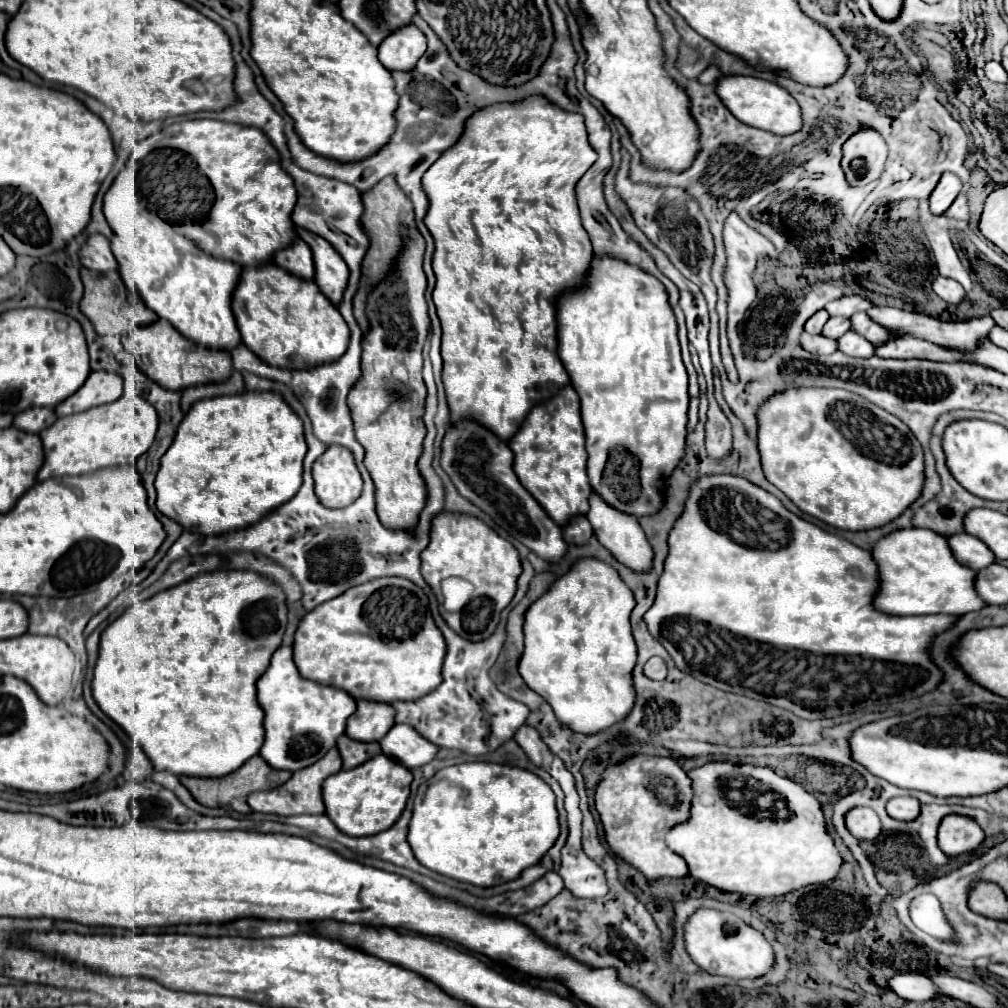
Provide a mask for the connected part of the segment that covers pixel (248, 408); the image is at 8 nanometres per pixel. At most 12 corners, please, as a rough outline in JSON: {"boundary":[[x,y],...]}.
{"boundary":[[276,392],[198,400],[156,506],[218,536],[302,484],[304,424]]}

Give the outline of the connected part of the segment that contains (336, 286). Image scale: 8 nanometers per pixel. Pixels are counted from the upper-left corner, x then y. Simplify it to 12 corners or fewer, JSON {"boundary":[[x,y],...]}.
{"boundary":[[296,226],[314,256],[314,282],[340,304],[348,282],[342,256],[320,236]]}

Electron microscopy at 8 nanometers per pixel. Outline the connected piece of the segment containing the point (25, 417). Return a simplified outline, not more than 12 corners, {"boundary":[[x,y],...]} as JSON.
{"boundary":[[52,408],[18,414],[14,426],[24,432],[42,432],[56,422]]}

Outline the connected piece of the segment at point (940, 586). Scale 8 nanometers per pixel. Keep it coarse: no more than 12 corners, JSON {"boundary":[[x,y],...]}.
{"boundary":[[926,528],[882,536],[886,614],[976,612],[974,570]]}

